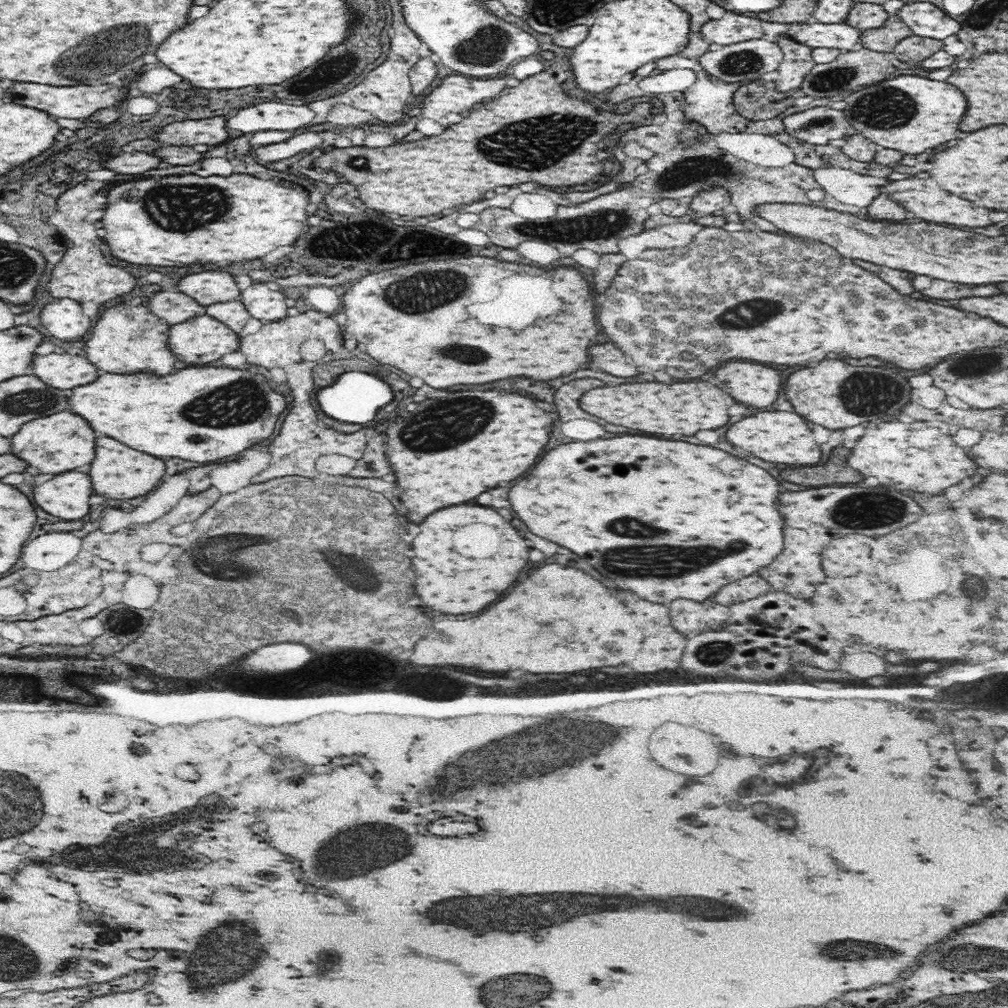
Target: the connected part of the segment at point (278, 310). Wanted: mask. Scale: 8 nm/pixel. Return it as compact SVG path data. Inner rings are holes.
M254 281L244 292L240 292L239 300L252 318L279 321L292 312L286 305L285 292L271 282Z

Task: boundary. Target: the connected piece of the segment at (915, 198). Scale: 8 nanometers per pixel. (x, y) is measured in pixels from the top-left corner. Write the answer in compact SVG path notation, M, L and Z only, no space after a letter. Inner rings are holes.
M915 175L906 179L889 181L881 188L881 192L890 195L890 198L902 205L909 215L921 218L922 221L935 223L936 225L949 225L954 227L986 228L994 224L990 220L990 210L978 208L972 202L958 198L947 190L938 186L932 178L922 180L923 175Z

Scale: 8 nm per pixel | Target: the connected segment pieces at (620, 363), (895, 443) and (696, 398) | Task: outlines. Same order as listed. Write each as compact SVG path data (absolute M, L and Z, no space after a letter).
M598 344L598 348L590 346L590 368L596 368L600 372L612 374L612 376L636 376L638 368L626 362L626 356L612 344Z
M928 422L870 424L866 434L852 450L848 462L866 478L878 478L880 484L894 484L898 490L914 490L936 496L960 480L976 474L976 464L952 440L952 436L946 436L938 428L928 426Z
M658 382L644 384L622 384L622 386L604 386L588 390L580 406L610 424L626 426L632 430L648 432L648 435L660 436L692 436L698 430L718 430L728 422L728 410L734 400L716 386L706 382L676 382L672 386L664 386Z

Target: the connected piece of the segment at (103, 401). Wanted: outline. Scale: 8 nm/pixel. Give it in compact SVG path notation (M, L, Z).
M184 368L172 376L154 376L154 374L102 374L92 384L72 389L69 396L69 410L84 416L90 428L104 436L114 436L114 440L122 440L122 444L130 444L130 448L138 448L140 452L150 452L152 456L164 458L182 458L189 462L216 464L221 458L235 456L270 438L274 432L274 424L280 414L286 410L286 400L276 394L262 374L252 376L250 372L222 368Z

